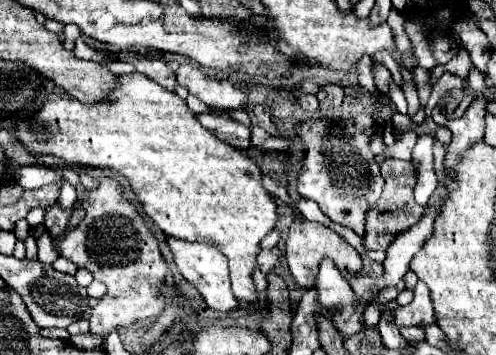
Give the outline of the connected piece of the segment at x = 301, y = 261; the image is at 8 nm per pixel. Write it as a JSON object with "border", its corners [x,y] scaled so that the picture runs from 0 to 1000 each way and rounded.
{"border":[[[593,620],[589,637],[585,637],[585,648],[581,648],[581,665],[577,665],[577,710],[573,715],[577,715],[577,738],[585,749],[589,777],[613,811],[629,806],[629,789],[637,783],[637,755],[641,755],[641,744],[645,744],[649,727],[669,727],[690,766],[730,761],[730,727],[726,727],[726,715],[681,654],[673,654],[669,642],[661,642],[661,637],[645,631],[645,625]]]}

